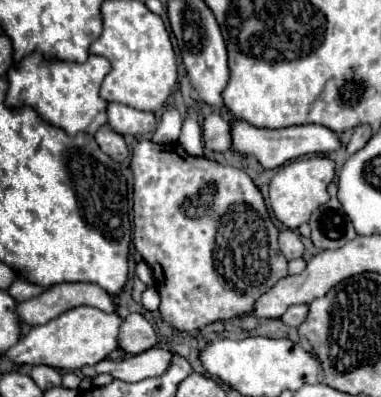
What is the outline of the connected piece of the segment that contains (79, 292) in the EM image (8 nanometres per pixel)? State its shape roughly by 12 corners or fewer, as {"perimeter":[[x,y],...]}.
{"perimeter":[[55,284],[17,304],[27,324],[47,324],[77,306],[115,312],[97,284]]}

